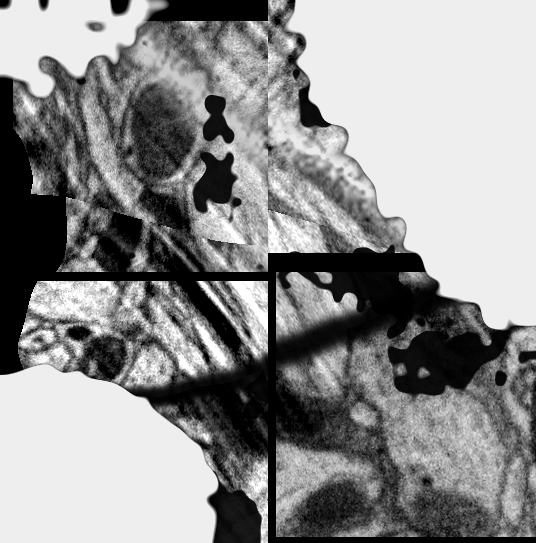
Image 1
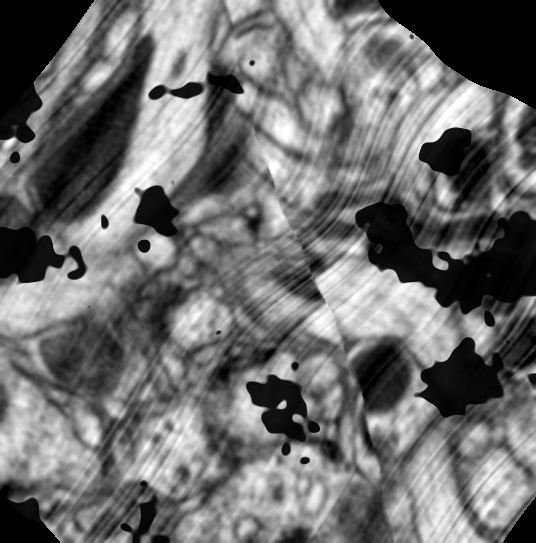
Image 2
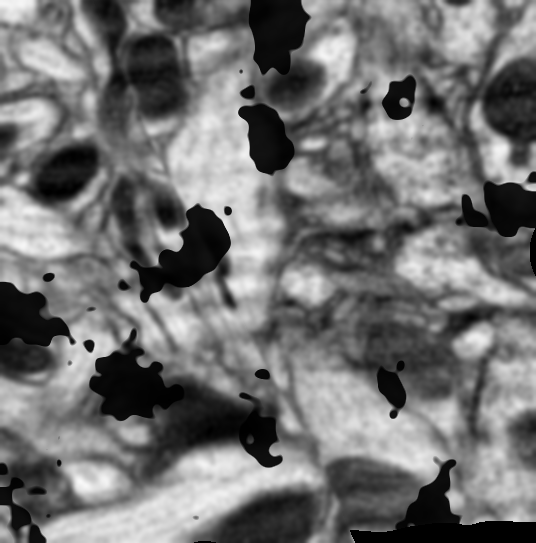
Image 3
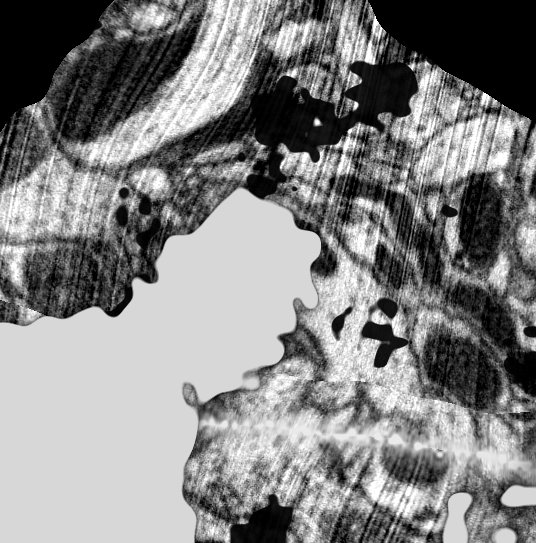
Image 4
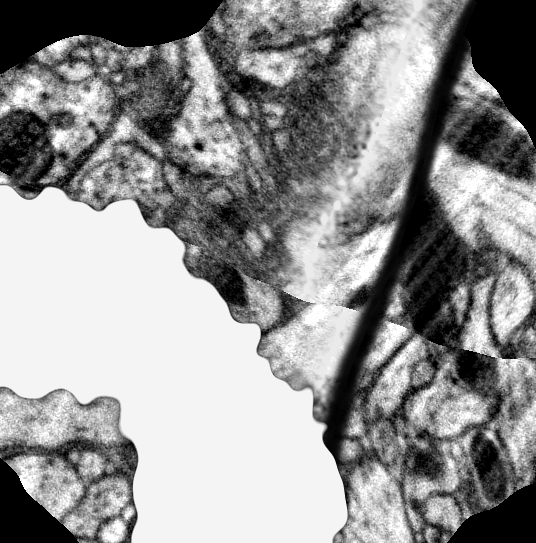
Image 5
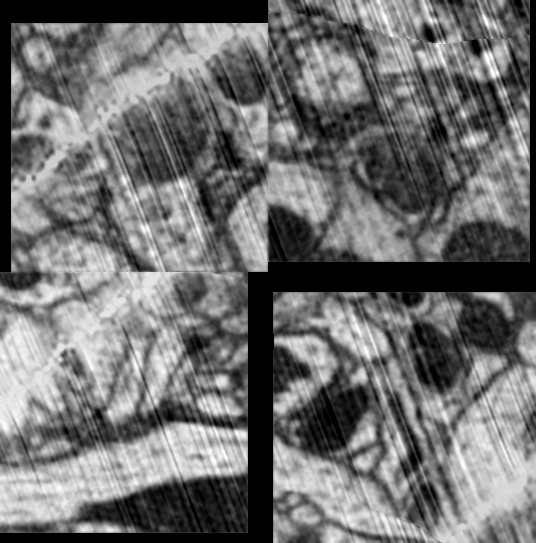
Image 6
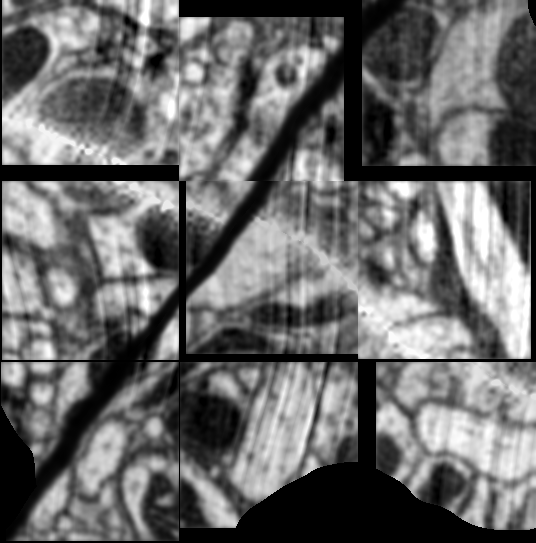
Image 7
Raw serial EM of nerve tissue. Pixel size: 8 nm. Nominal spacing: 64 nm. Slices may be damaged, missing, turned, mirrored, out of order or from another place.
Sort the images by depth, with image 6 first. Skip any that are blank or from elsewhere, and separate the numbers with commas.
6, 7, 2, 4, 3, 5, 1

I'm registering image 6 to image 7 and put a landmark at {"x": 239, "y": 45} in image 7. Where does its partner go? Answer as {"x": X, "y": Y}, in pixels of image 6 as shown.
{"x": 478, "y": 0}

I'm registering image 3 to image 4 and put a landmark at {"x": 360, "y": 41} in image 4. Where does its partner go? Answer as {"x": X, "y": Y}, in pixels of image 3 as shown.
{"x": 45, "y": 404}

